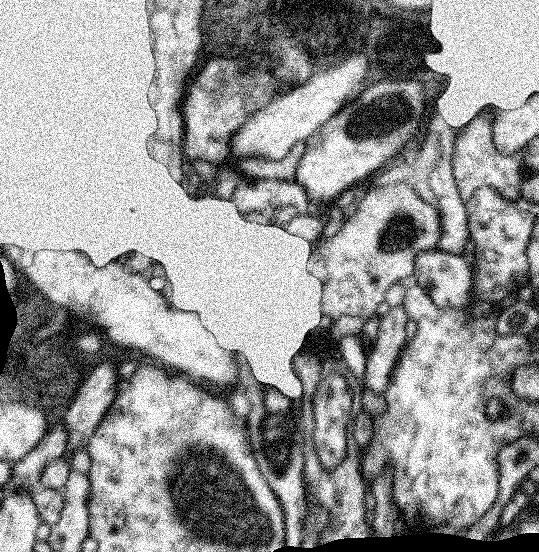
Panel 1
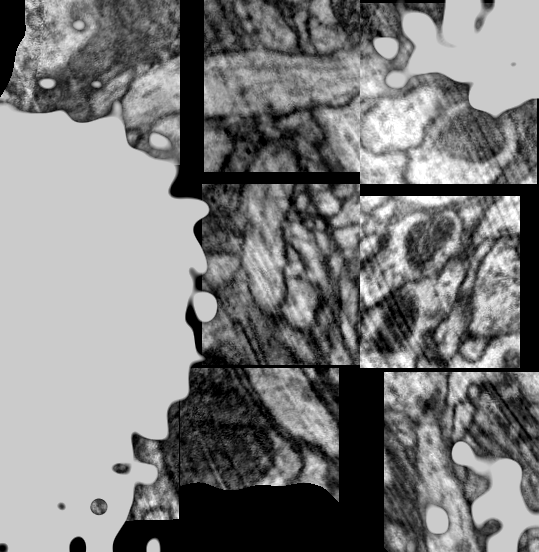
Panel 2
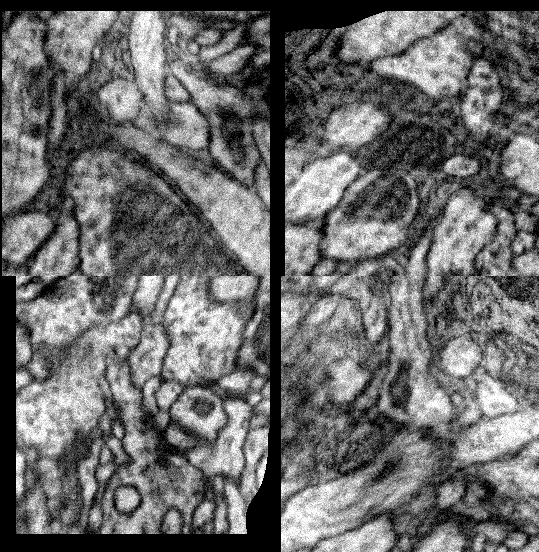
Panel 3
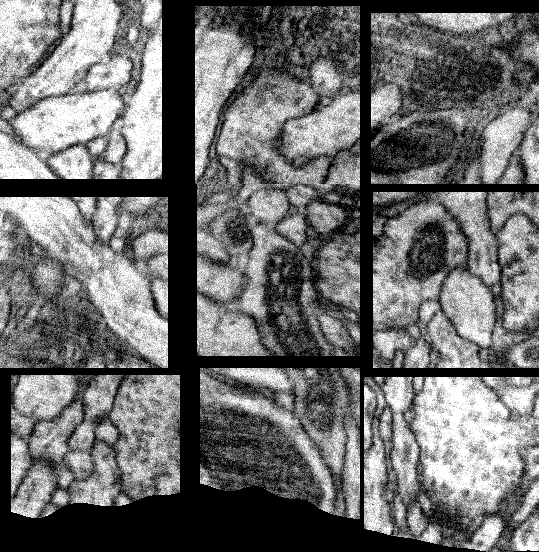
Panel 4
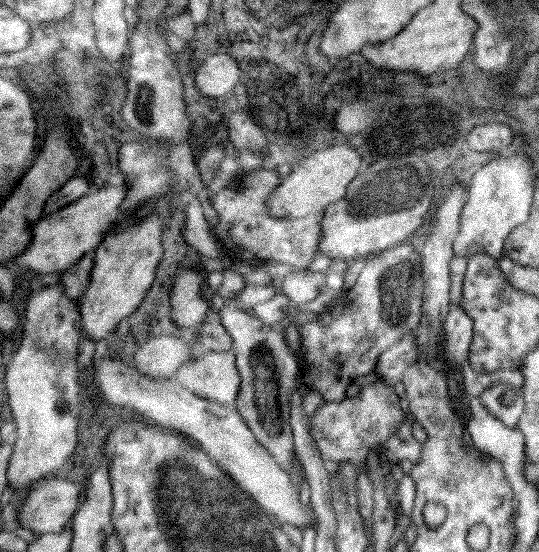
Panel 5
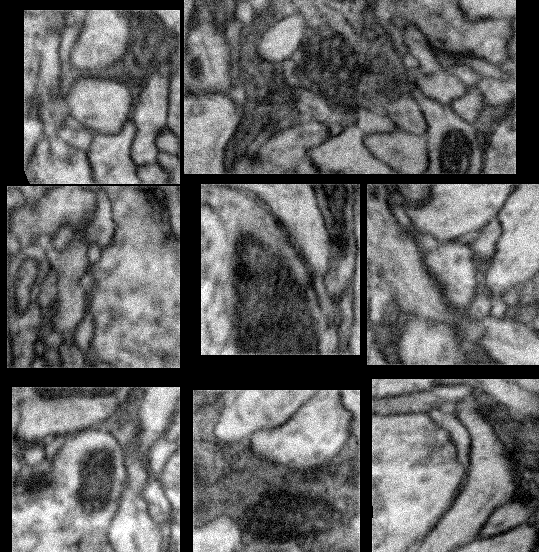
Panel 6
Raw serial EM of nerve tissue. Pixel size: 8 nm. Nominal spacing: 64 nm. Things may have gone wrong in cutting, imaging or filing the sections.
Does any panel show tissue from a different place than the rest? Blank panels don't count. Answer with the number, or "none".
none

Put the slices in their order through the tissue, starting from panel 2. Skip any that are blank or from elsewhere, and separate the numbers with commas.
2, 3, 5, 6, 4, 1

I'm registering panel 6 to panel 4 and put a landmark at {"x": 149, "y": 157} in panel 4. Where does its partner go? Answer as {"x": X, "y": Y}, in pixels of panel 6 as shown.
{"x": 530, "y": 239}

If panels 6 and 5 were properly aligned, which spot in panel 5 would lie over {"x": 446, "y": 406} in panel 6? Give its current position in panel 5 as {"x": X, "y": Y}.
{"x": 23, "y": 68}

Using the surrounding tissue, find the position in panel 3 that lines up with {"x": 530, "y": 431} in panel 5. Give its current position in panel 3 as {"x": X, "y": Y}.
{"x": 224, "y": 438}

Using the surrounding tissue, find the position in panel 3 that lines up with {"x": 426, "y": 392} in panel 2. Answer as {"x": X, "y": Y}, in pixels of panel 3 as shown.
{"x": 73, "y": 436}

